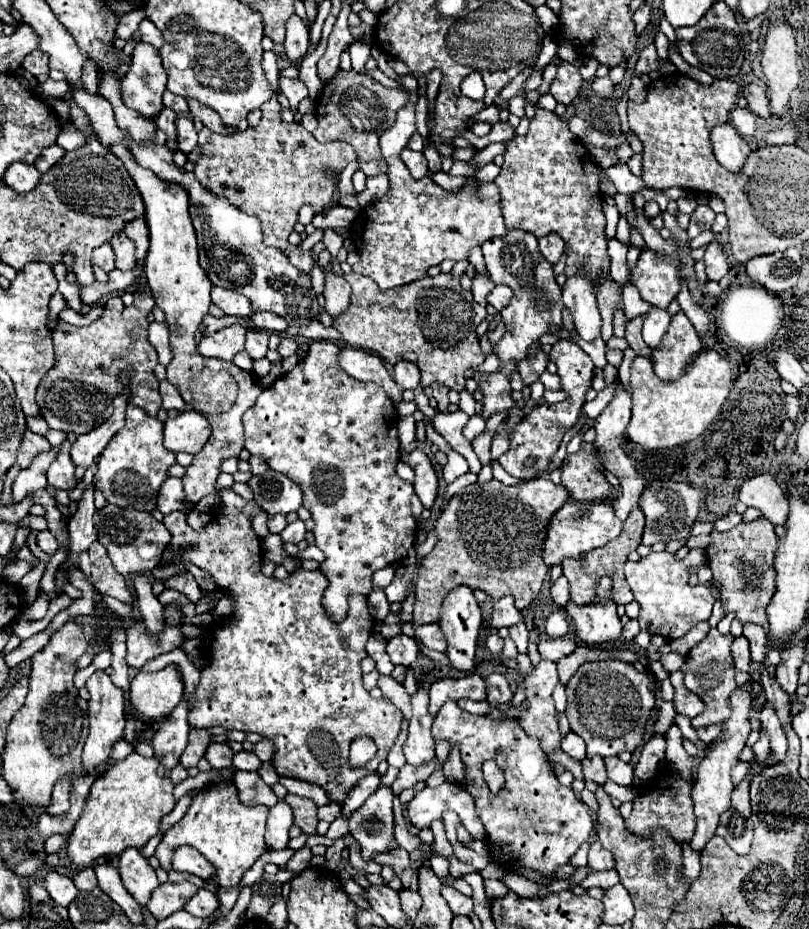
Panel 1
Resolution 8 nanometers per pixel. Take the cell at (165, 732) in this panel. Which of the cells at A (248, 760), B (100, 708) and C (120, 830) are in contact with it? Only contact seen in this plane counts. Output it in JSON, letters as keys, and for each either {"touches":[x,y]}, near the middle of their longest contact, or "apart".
{"A":"apart","B":"apart","C":{"touches":[159,766]}}

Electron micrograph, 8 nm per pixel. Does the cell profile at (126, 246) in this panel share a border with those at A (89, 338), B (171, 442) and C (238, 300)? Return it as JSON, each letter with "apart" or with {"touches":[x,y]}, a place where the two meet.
{"A":"apart","B":"apart","C":"apart"}

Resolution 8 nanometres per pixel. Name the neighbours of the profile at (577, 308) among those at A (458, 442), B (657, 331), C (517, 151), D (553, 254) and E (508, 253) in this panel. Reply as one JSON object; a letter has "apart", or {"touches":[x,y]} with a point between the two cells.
{"A":"apart","B":"apart","C":{"touches":[585,275]},"D":"apart","E":{"touches":[561,298]}}

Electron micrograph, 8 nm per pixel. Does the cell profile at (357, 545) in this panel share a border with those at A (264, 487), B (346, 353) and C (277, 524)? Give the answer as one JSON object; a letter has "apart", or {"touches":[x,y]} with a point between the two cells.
{"A":{"touches":[291,480]},"B":{"touches":[361,380]},"C":"apart"}

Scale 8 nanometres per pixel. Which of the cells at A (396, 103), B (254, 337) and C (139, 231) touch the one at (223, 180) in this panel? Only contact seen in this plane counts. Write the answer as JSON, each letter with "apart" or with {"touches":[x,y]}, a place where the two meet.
{"A":{"touches":[335,140]},"B":"apart","C":"apart"}

